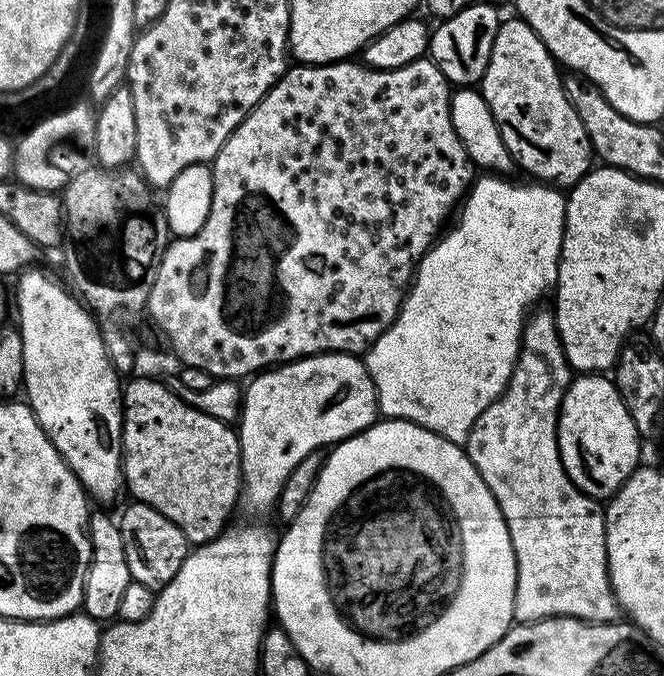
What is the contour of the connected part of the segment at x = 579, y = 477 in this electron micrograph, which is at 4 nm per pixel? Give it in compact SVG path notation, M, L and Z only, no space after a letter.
M580 374L573 379L560 407L558 446L562 466L580 492L597 502L615 496L641 463L640 441L642 435L607 375Z

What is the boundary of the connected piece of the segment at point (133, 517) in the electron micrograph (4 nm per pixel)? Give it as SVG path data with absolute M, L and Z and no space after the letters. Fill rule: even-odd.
M129 503L122 518L119 517L120 533L124 539L126 550L126 566L130 566L130 574L134 584L141 584L153 590L159 590L175 578L178 570L189 563L190 545L186 534L173 526L168 518L159 514L144 503Z

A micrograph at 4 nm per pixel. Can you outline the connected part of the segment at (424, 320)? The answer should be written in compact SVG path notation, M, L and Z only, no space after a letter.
M484 174L471 185L466 199L462 204L462 211L459 213L460 221L456 229L443 238L437 239L436 243L429 248L428 253L421 258L414 273L414 279L409 287L408 295L404 298L404 304L396 315L396 322L391 328L387 328L382 335L373 342L366 353L368 372L372 375L372 381L376 387L376 402L381 417L392 420L405 420L411 424L421 424L436 432L442 438L450 442L463 445L468 438L468 431L476 425L479 406L487 406L497 400L506 390L506 386L512 378L512 369L516 357L520 355L522 337L526 317L529 315L531 306L535 300L544 296L544 291L555 289L558 278L558 266L560 265L560 251L564 241L564 219L566 210L564 202L565 193L556 186L545 186L540 182L528 182L532 184L511 184L508 178L501 178L496 174Z

